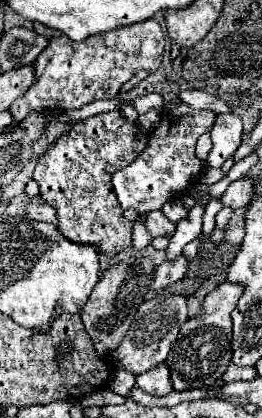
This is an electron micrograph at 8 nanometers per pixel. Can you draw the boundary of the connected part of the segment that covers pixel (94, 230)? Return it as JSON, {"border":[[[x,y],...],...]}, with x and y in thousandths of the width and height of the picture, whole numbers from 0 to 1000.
{"border":[[[454,263],[324,282],[218,330],[218,340],[149,378],[126,426],[149,440],[156,474],[218,502],[225,555],[294,584],[355,584],[378,603],[447,608],[500,584],[508,531],[477,526],[447,483],[424,421],[439,407],[500,392],[561,349],[561,330],[523,335],[523,297],[492,297]]]}

